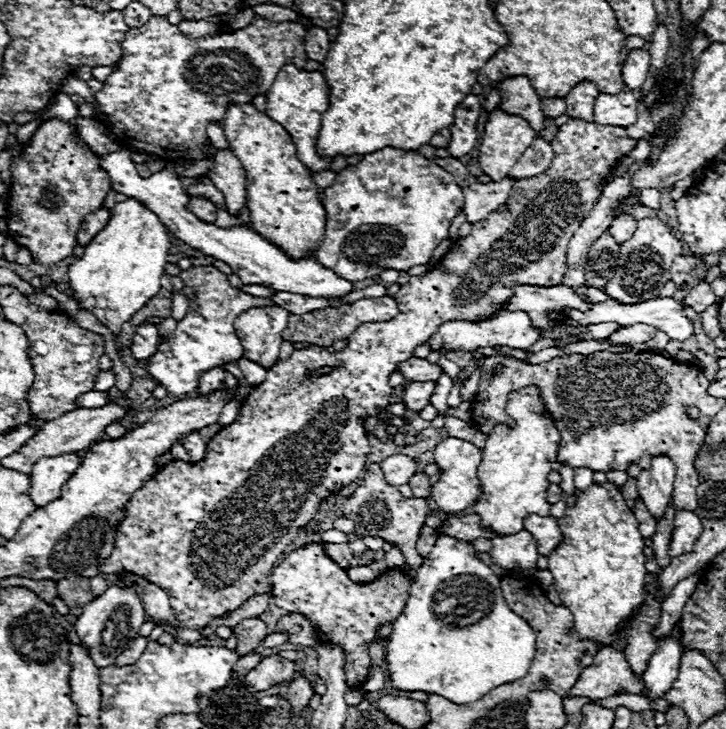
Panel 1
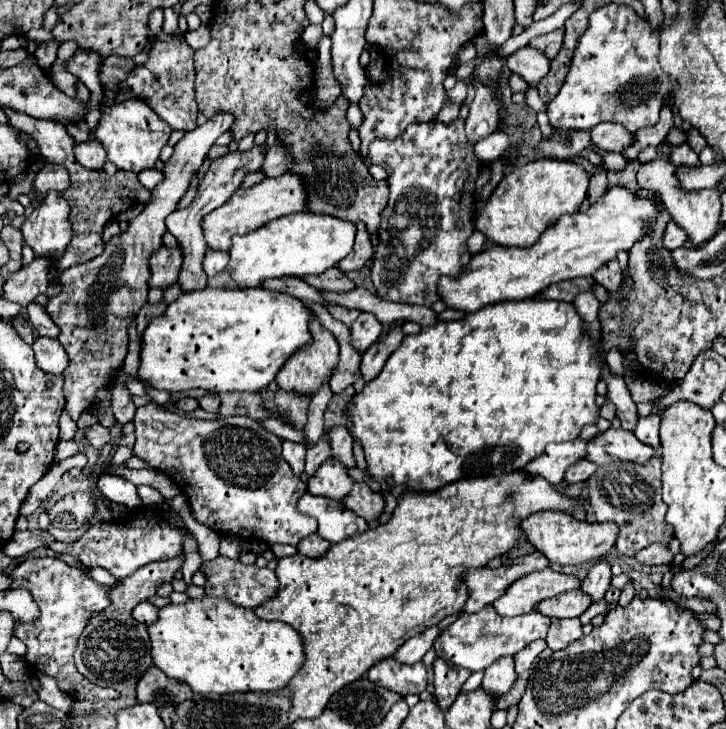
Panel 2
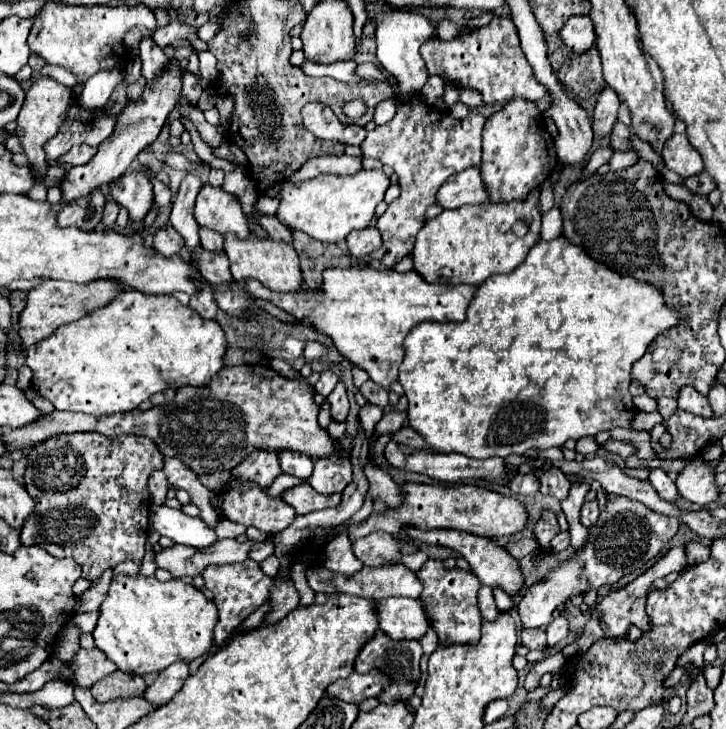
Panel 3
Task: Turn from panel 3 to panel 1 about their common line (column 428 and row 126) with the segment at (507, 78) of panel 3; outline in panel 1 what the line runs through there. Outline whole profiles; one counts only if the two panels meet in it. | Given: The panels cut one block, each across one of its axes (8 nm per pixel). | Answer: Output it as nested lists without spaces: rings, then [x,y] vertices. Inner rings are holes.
[[[50,118],[38,126],[24,154],[12,158],[10,170],[12,194],[6,206],[6,218],[16,244],[30,250],[36,264],[56,264],[72,256],[82,220],[86,214],[102,208],[104,198],[112,190],[110,178],[100,168],[98,158],[74,132],[72,124]]]

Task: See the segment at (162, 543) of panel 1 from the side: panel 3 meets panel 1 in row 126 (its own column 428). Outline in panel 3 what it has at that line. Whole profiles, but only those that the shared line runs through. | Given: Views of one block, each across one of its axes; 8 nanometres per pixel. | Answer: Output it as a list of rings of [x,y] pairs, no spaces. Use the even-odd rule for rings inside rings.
[[[428,560],[416,576],[422,582],[420,600],[424,602],[424,612],[430,626],[438,634],[442,646],[452,644],[476,644],[480,638],[480,608],[478,608],[478,588],[480,582],[474,576],[468,576],[462,568],[446,568],[442,560]]]

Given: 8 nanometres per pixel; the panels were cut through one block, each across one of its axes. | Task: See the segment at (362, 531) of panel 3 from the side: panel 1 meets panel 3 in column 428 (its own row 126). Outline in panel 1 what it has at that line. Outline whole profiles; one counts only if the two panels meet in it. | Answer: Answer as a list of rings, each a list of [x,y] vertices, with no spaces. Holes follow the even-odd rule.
[[[492,110],[488,116],[488,122],[484,126],[484,136],[480,142],[480,168],[486,176],[490,176],[490,180],[498,182],[502,178],[508,176],[510,168],[518,162],[518,158],[524,154],[524,150],[532,144],[532,140],[536,138],[536,132],[528,126],[528,122],[520,116],[514,114],[506,114],[504,110]]]

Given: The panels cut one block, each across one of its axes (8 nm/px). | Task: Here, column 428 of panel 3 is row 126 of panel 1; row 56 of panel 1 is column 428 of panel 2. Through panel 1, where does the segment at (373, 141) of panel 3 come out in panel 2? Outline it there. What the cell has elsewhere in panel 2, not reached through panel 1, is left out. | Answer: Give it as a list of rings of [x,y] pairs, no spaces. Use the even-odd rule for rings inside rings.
[[[456,118],[450,124],[422,122],[412,124],[404,134],[392,140],[372,142],[368,148],[372,164],[382,166],[388,172],[388,206],[382,210],[382,222],[378,230],[378,248],[370,268],[370,278],[376,294],[390,302],[404,302],[412,306],[432,306],[440,300],[436,282],[440,276],[458,276],[470,258],[466,240],[474,232],[474,202],[476,202],[476,180],[482,164],[474,154],[474,142],[468,142],[464,132],[464,118]]]

